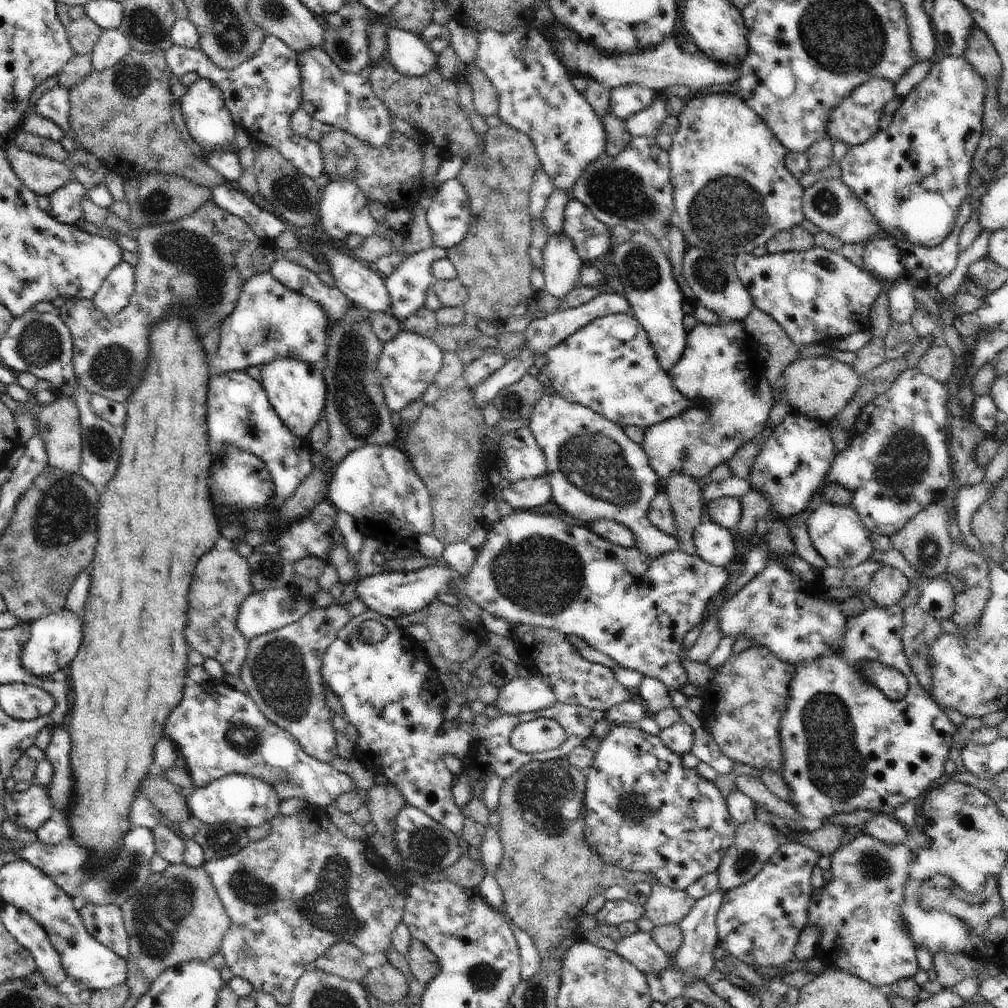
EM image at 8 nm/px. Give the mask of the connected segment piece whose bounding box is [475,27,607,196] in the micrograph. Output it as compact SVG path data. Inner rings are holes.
M516 27L506 34L488 29L479 32L477 39L479 43L475 63L484 71L497 90L499 118L531 138L541 167L552 178L555 188L561 188L571 196L571 188L579 180L583 170L605 152L607 132L601 119L596 116L595 110L584 98L583 93L576 91L564 64L555 55L539 29Z

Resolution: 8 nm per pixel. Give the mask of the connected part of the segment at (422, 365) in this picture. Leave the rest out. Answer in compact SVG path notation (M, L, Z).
M404 328L393 339L384 343L377 372L386 404L391 412L399 413L409 402L422 399L428 386L435 382L435 376L442 366L444 355L442 348L430 337L406 331Z

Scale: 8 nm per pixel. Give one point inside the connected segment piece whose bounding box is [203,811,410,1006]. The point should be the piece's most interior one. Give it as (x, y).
(292, 895)

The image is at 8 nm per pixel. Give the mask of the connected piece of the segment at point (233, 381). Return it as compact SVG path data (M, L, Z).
M231 372L220 378L212 376L208 388L208 430L212 454L220 456L228 445L232 445L264 461L276 485L274 498L266 510L279 510L313 469L310 460L313 452L308 438L300 439L286 428L270 404L265 388L246 372Z

